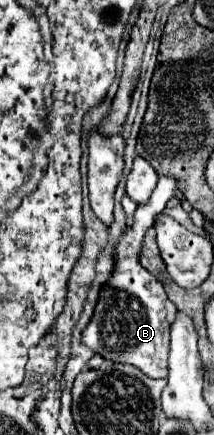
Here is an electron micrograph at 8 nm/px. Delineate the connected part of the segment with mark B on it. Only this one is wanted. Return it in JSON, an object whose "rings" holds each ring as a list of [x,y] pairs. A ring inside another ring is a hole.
{"rings":[[[159,177],[155,191],[147,203],[141,203],[135,213],[131,227],[121,235],[113,251],[113,271],[107,283],[99,291],[99,299],[91,321],[81,333],[83,345],[93,349],[103,359],[113,363],[133,365],[153,379],[167,377],[169,357],[169,327],[177,315],[177,307],[169,301],[161,279],[149,273],[139,263],[139,251],[145,231],[155,223],[155,217],[165,209],[167,201],[175,195],[177,183],[173,177]]]}

